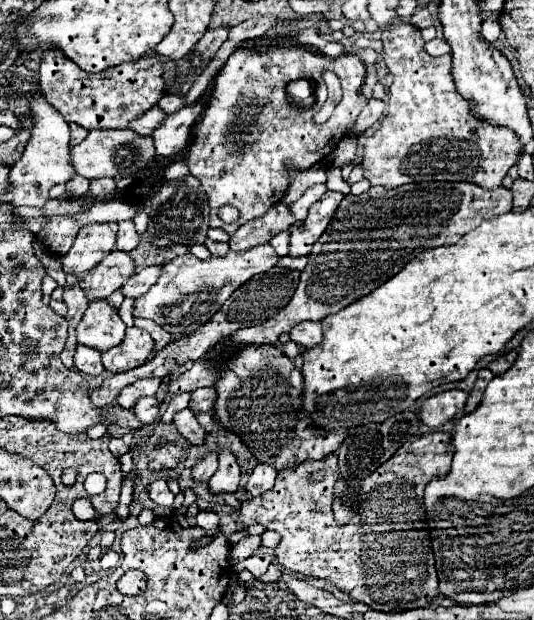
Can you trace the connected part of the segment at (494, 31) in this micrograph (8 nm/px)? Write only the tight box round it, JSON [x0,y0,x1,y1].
[481,18,501,43]

